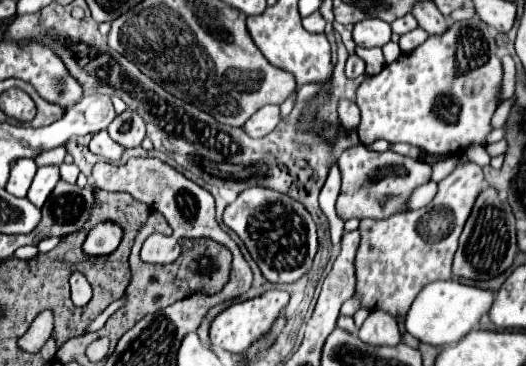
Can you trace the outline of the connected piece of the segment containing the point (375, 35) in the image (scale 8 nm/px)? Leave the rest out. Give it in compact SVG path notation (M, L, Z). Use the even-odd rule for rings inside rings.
M365 19L353 27L353 41L357 47L383 47L391 39L391 27L379 19Z

